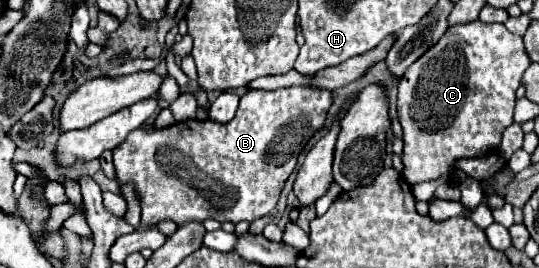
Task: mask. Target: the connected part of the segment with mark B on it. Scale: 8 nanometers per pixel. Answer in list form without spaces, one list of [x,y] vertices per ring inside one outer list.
[[[282,88],[282,90],[274,90],[274,92],[268,92],[268,90],[248,90],[242,98],[240,98],[240,106],[238,106],[238,112],[236,116],[226,122],[226,124],[220,124],[220,122],[214,122],[214,120],[186,120],[186,122],[178,122],[170,128],[164,128],[164,130],[158,130],[158,128],[150,128],[150,130],[144,130],[144,128],[136,128],[134,132],[130,132],[130,136],[126,136],[126,140],[116,146],[112,150],[112,158],[114,158],[114,166],[116,166],[116,180],[118,184],[128,184],[128,182],[134,182],[138,186],[138,192],[142,196],[142,218],[140,218],[140,228],[150,228],[150,226],[156,226],[160,220],[174,220],[176,224],[184,224],[188,220],[206,220],[206,218],[214,218],[218,222],[240,222],[240,220],[256,220],[256,218],[262,218],[266,214],[270,214],[278,202],[278,196],[284,188],[284,182],[288,180],[288,176],[294,172],[296,168],[296,162],[298,162],[298,156],[300,152],[304,150],[304,146],[308,144],[308,140],[320,130],[324,128],[326,124],[326,114],[332,106],[332,92],[326,90],[326,88]]]

